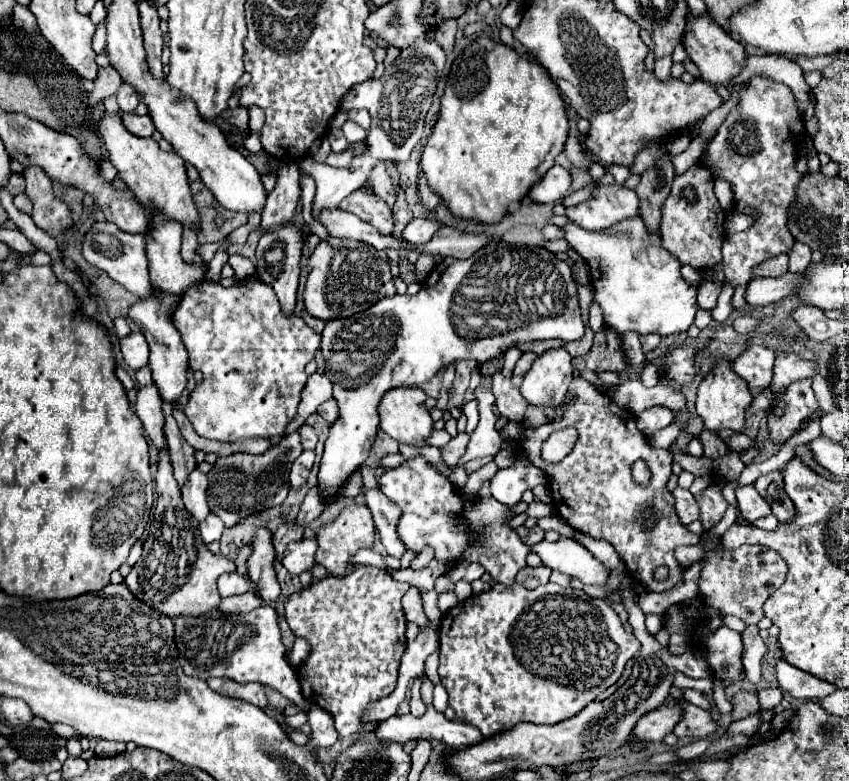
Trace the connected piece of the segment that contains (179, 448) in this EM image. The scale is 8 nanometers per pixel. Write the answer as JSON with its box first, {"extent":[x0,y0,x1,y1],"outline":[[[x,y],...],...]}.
{"extent":[162,402,196,484],"outline":[[[162,402],[162,412],[164,412],[164,420],[166,420],[164,436],[166,436],[166,444],[168,444],[172,466],[174,466],[174,478],[178,480],[178,484],[184,484],[184,480],[188,478],[188,472],[192,472],[192,468],[196,468],[194,448],[180,436],[172,410],[174,410],[172,404]]]}

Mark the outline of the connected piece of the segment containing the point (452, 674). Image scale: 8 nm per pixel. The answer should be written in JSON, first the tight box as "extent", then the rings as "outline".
{"extent":[438,584,640,736],"outline":[[[496,584],[492,586],[488,592],[482,594],[474,594],[470,598],[466,598],[464,602],[460,602],[458,606],[454,606],[452,610],[448,610],[442,616],[442,630],[440,630],[440,666],[438,666],[438,674],[440,674],[440,682],[448,692],[450,698],[450,706],[456,710],[456,716],[466,722],[472,724],[476,728],[480,728],[484,732],[484,736],[492,736],[496,732],[504,732],[508,728],[514,728],[518,722],[534,722],[534,724],[556,724],[560,720],[566,720],[570,716],[574,716],[576,712],[580,712],[588,702],[596,700],[606,688],[610,688],[620,676],[622,670],[626,666],[626,662],[630,658],[634,658],[634,654],[640,650],[640,642],[636,640],[634,634],[628,634],[618,618],[618,614],[614,612],[614,608],[604,600],[604,598],[592,598],[588,594],[584,594],[582,590],[576,590],[572,586],[558,586],[558,584],[544,584],[538,586],[534,590],[526,590],[520,584],[514,586],[504,586],[504,584]]]}

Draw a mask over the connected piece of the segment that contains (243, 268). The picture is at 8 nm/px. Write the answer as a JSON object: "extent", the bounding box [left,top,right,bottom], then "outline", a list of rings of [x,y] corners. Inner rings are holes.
{"extent":[228,256,256,280],"outline":[[[230,256],[230,260],[228,260],[228,264],[234,268],[234,276],[238,278],[238,280],[242,280],[242,278],[246,278],[246,276],[252,276],[254,272],[256,272],[256,266],[248,260],[248,258],[244,258],[244,256]]]}

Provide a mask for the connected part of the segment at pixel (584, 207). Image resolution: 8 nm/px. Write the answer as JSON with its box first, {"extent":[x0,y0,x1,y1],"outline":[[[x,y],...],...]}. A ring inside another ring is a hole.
{"extent":[566,162,638,232],"outline":[[[594,162],[588,168],[588,174],[594,182],[592,196],[576,206],[566,208],[566,216],[570,222],[574,222],[590,232],[600,232],[622,218],[638,216],[638,198],[636,198],[634,190],[620,186],[616,182],[610,186],[600,184],[602,176],[606,174],[606,170],[600,162]]]}

